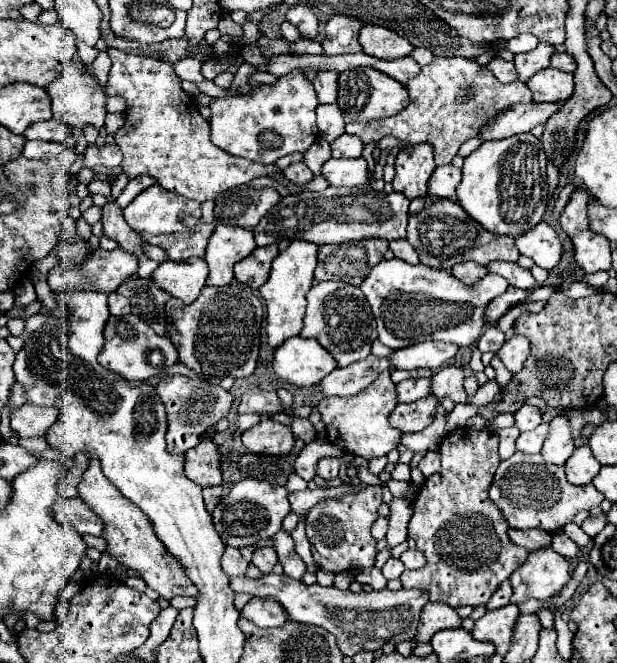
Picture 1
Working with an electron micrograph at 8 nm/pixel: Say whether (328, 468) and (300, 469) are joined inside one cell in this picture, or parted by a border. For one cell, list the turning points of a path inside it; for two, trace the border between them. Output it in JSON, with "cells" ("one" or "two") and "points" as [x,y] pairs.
{"cells":"two","points":[[317,475],[317,465],[321,459],[325,457],[342,458],[345,455]]}

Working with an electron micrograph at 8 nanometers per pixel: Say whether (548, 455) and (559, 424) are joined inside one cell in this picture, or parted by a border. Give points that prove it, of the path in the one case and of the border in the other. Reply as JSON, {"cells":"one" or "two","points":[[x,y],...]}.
{"cells":"one","points":[[557,441]]}

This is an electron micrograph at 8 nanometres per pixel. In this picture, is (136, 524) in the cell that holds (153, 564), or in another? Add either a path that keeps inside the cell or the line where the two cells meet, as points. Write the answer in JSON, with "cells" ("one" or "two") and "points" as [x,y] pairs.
{"cells":"one","points":[[142,542]]}

